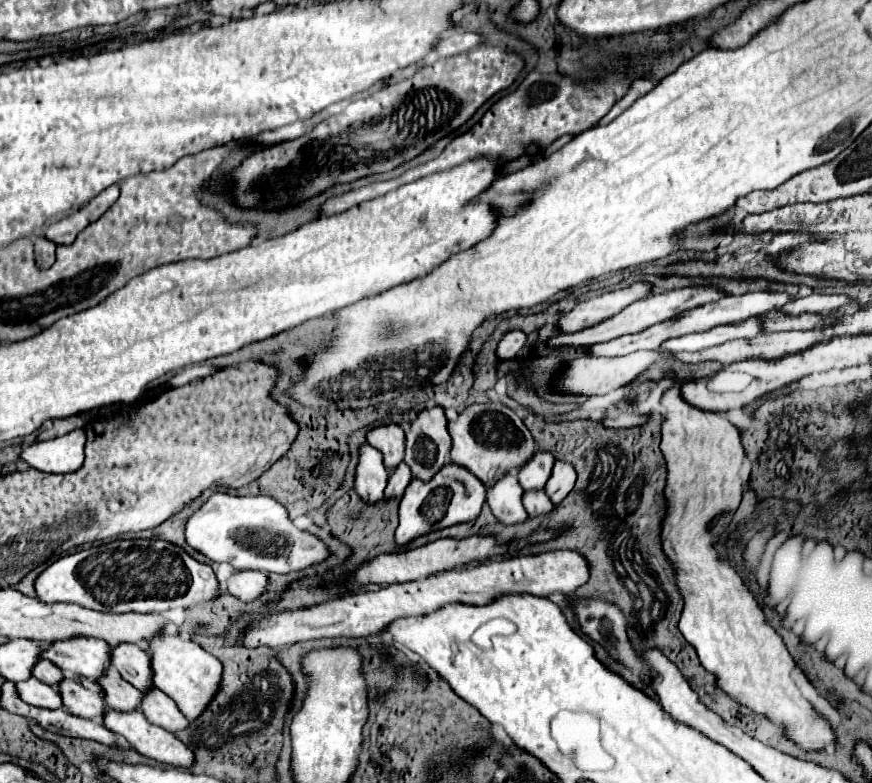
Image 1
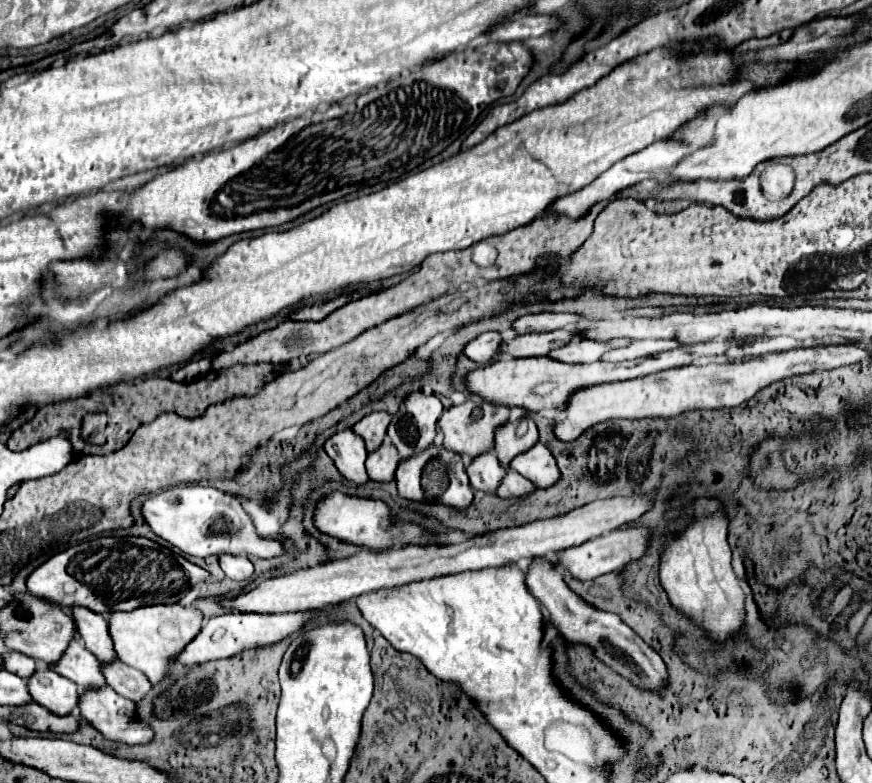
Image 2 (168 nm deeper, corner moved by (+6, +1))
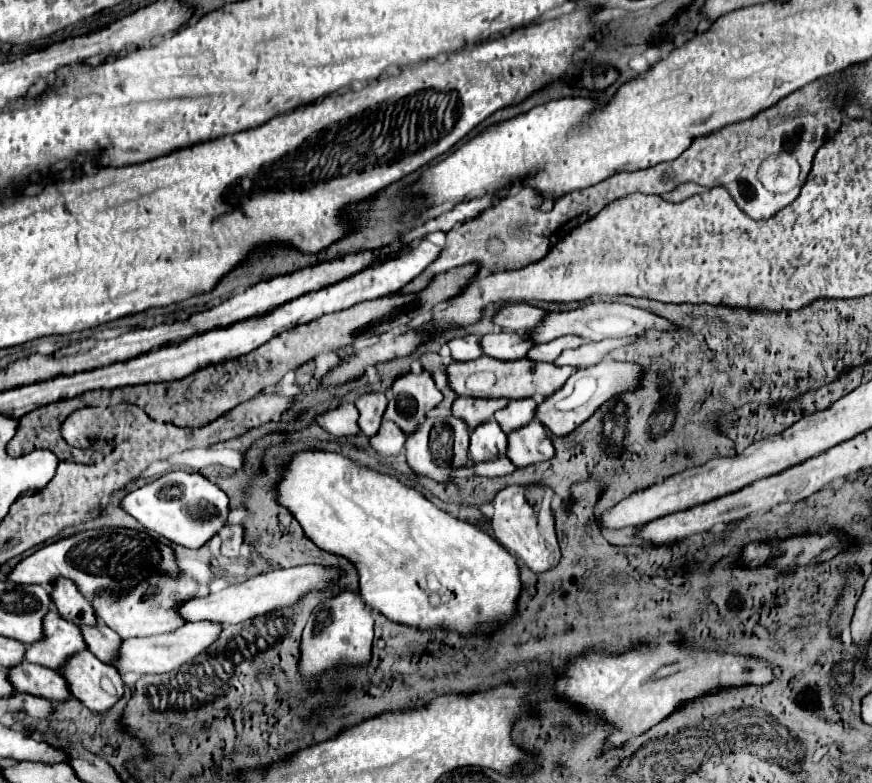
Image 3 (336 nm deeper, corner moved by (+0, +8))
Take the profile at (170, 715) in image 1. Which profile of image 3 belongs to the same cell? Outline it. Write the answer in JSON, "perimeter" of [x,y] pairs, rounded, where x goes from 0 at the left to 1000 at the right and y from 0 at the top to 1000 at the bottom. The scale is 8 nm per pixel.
{"perimeter":[[[111,793],[109,798],[91,798],[91,803],[100,829],[118,847],[127,847],[127,834],[132,834],[132,824],[136,824],[139,814],[118,793]]]}

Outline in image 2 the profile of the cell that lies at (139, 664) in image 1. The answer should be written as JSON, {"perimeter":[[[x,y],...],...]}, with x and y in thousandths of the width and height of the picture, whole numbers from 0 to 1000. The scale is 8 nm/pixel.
{"perimeter":[[[84,774],[81,787],[88,792],[91,815],[97,820],[100,830],[107,833],[118,848],[127,848],[134,840],[134,833],[130,828],[123,794],[114,784],[93,774]]]}

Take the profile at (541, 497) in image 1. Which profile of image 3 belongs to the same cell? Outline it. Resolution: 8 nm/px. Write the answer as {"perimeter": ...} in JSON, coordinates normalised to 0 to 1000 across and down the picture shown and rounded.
{"perimeter":[[[570,584],[563,589],[554,589],[554,591],[545,591],[538,586],[533,596],[542,599],[545,607],[554,607],[554,609],[577,609],[591,599],[591,594],[586,594],[586,589],[581,589],[581,584]]]}

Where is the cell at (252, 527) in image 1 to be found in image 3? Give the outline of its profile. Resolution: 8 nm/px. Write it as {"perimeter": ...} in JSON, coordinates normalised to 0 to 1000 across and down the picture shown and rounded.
{"perimeter":[[[198,602],[150,627],[139,640],[139,650],[155,660],[166,676],[173,676],[203,696],[228,701],[260,668],[263,635],[228,604]]]}

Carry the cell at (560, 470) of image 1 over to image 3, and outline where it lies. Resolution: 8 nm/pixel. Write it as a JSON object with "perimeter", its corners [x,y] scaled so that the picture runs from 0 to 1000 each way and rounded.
{"perimeter":[[[614,535],[602,545],[581,553],[581,584],[591,596],[614,594],[618,589],[632,586],[634,581],[636,573],[627,558],[627,550]]]}

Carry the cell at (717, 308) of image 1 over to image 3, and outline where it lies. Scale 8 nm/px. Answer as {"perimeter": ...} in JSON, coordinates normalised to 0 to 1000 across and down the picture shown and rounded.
{"perimeter":[[[648,428],[648,430],[639,430],[630,438],[620,438],[614,441],[604,448],[604,458],[609,461],[623,461],[623,464],[634,464],[636,456],[641,456],[641,451],[646,446],[659,446],[669,438],[666,430],[657,430],[657,428]]]}

